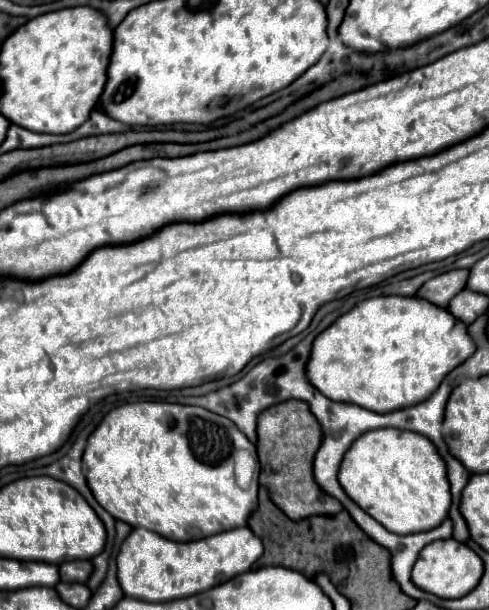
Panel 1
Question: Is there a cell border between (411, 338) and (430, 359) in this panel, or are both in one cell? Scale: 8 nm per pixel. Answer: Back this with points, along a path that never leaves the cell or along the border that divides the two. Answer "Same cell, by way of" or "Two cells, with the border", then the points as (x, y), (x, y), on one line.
Same cell, by way of (414, 356)

